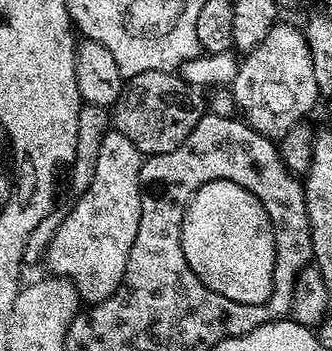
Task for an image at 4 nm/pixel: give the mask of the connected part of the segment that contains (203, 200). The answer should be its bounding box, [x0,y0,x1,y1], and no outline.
[178,178,278,296]

